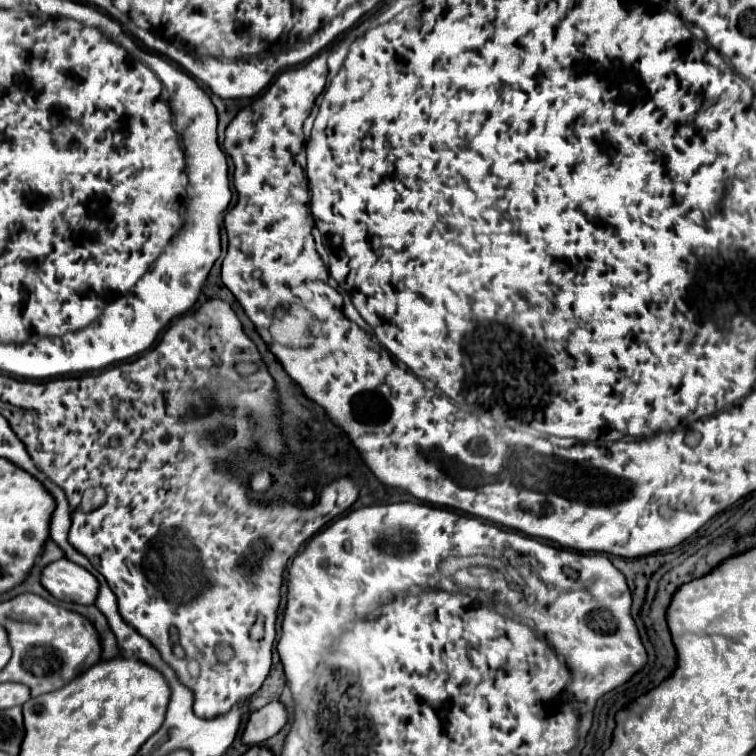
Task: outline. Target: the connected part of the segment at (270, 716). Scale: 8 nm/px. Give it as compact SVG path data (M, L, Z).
M280 699L264 705L262 709L250 715L250 721L244 731L244 743L246 745L264 743L272 735L276 735L286 725L286 721L288 721L288 709Z

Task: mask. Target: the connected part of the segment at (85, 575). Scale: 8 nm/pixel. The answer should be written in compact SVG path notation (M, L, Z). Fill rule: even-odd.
M58 559L44 567L42 585L60 601L70 601L78 605L94 605L98 593L96 577L84 567L64 559Z

